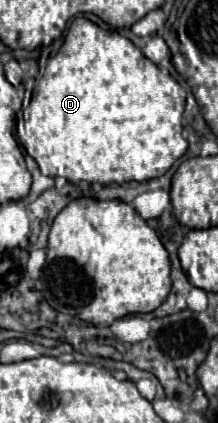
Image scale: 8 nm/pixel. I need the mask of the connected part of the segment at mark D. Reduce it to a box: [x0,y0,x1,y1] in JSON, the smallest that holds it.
[16,17,188,183]

